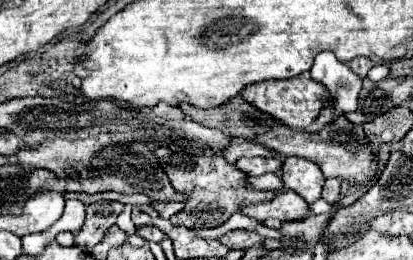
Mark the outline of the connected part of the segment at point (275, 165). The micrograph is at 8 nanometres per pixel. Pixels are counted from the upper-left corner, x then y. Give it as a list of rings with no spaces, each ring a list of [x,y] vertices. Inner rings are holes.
[[[239,158],[235,164],[241,172],[245,172],[247,176],[261,176],[265,172],[279,172],[281,168],[281,158]]]

